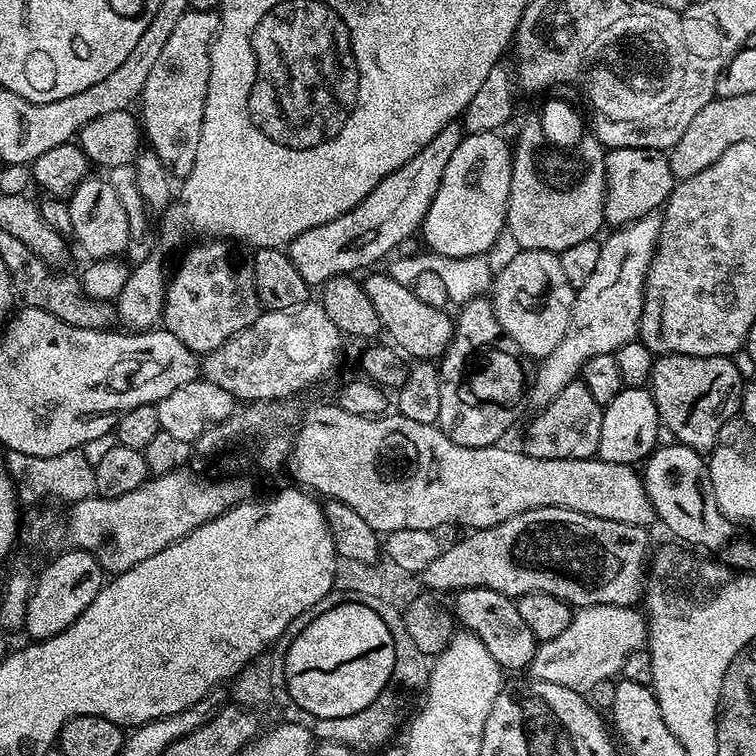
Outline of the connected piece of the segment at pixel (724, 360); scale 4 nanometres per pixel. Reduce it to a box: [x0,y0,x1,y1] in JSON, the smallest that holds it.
[650,354,746,453]

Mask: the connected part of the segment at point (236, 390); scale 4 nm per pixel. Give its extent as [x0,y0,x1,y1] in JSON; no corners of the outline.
[199,303,342,402]

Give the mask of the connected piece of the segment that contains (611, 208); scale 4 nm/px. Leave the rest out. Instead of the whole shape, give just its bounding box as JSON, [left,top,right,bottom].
[604,148,678,226]

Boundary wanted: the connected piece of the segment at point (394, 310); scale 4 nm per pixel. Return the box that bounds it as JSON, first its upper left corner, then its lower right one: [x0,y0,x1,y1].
[362,272,453,361]

